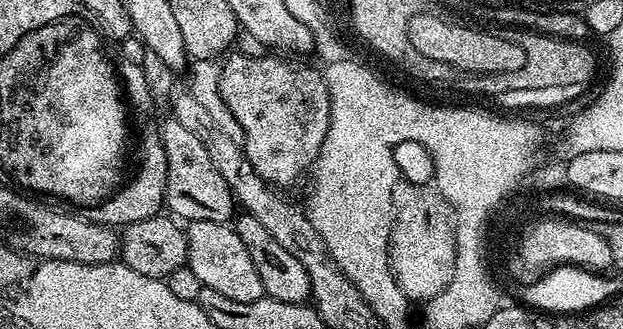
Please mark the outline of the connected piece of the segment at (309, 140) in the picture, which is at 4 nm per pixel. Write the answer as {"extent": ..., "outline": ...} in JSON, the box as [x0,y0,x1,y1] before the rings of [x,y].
{"extent":[220,52,330,187],"outline":[[[233,52],[233,57],[225,56],[220,65],[220,94],[230,107],[230,115],[238,119],[244,136],[244,153],[254,163],[254,171],[273,187],[292,185],[300,176],[311,170],[316,157],[320,154],[322,143],[326,139],[330,115],[330,95],[324,74],[318,68],[307,65],[307,60],[293,59],[288,55],[265,55],[251,57]]]}

